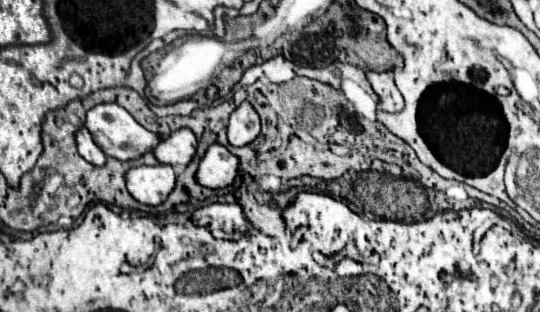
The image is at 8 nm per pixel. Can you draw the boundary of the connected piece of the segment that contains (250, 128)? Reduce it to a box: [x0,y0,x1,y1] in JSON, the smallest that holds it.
[228,102,260,146]

